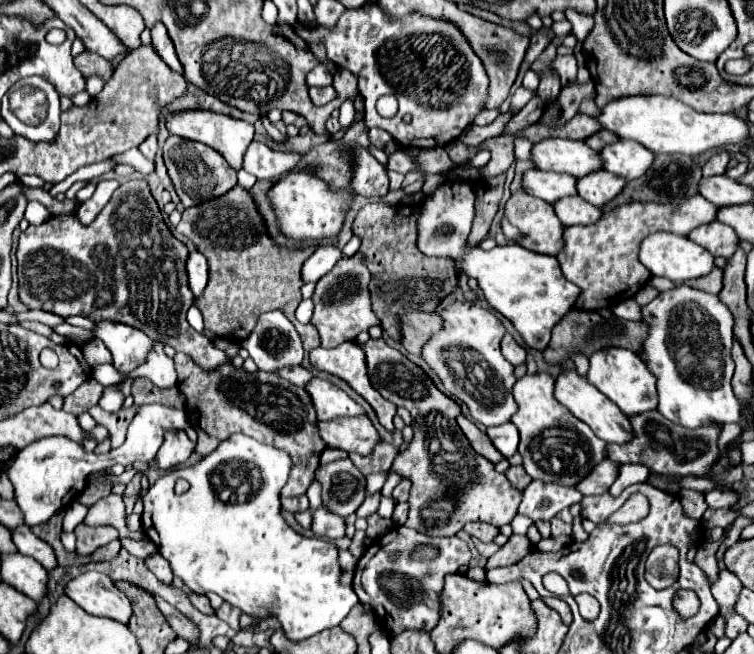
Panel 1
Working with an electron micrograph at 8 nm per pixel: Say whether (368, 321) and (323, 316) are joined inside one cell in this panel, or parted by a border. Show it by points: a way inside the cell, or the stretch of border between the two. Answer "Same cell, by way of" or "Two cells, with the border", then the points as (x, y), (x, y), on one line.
Same cell, by way of (344, 321)

